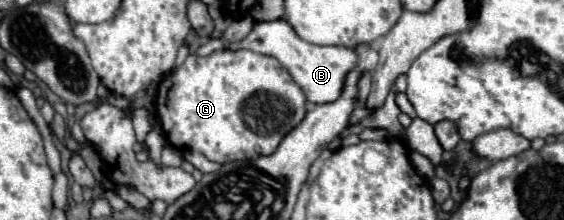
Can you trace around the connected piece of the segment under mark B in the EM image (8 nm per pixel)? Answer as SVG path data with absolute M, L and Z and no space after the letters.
M271 20L271 22L255 22L253 30L235 44L235 48L247 48L259 54L273 56L281 62L281 66L291 74L291 78L299 84L299 88L305 92L307 100L313 104L325 104L339 98L339 92L343 90L343 76L357 64L357 54L351 48L345 46L317 46L301 40L293 26L285 20Z

